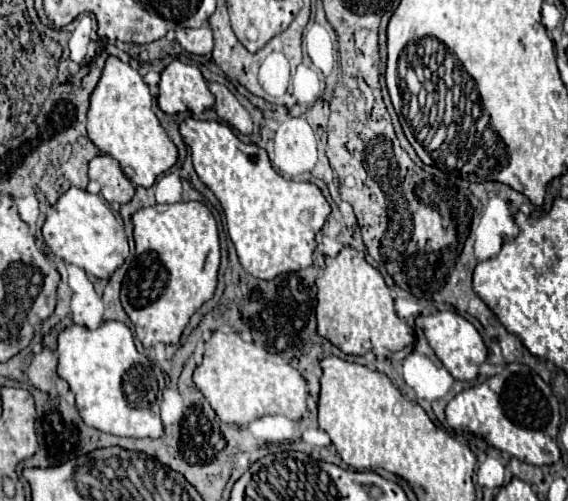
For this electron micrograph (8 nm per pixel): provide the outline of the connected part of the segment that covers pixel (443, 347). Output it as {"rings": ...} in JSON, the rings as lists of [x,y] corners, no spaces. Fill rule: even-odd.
{"rings":[[[437,311],[435,315],[427,315],[419,319],[421,329],[425,331],[425,337],[429,345],[433,347],[435,355],[441,359],[441,363],[453,373],[455,379],[459,381],[471,381],[479,373],[479,365],[487,359],[487,349],[485,343],[479,335],[479,331],[459,313],[455,311]]]}

